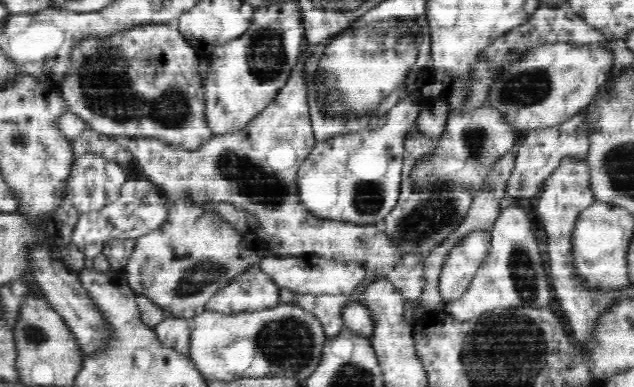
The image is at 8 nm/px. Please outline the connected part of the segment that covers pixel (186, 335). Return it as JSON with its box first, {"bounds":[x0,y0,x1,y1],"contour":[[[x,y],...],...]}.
{"bounds":[155,316,192,356],"contour":[[[166,316],[155,326],[157,338],[169,348],[188,356],[191,340],[192,320],[184,317]]]}

